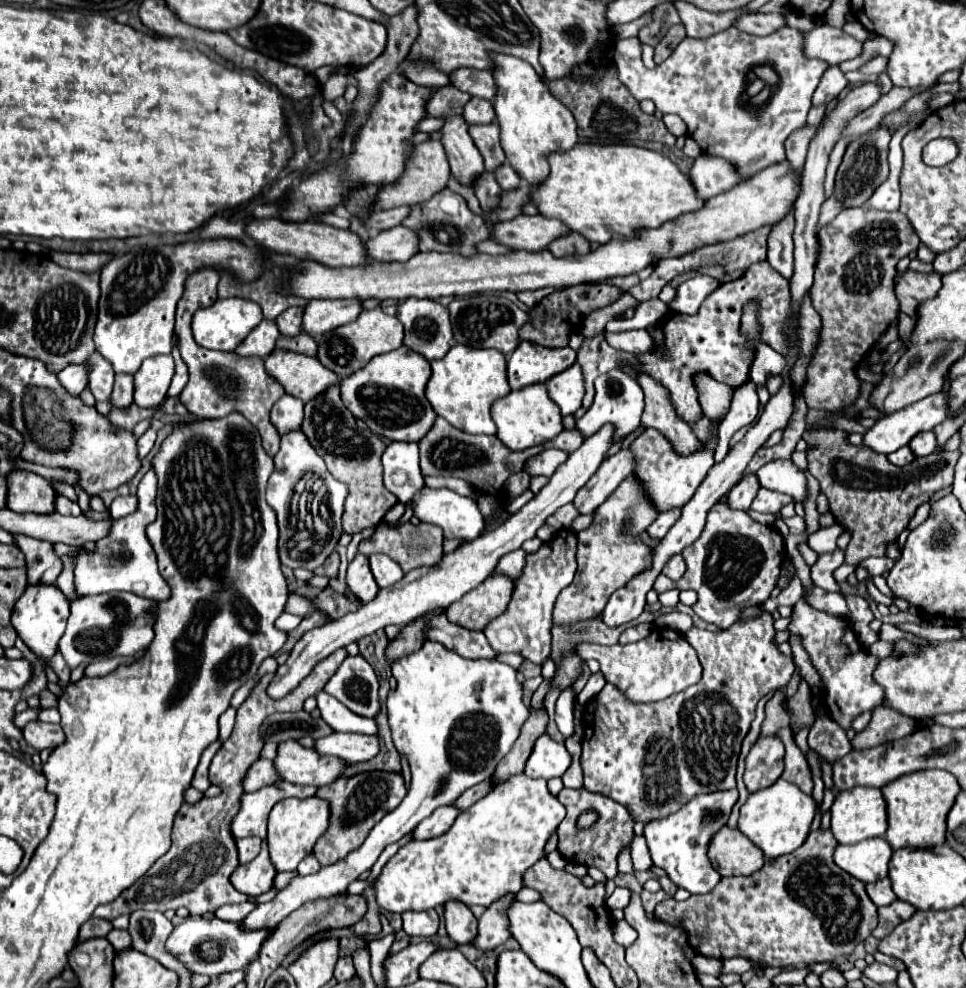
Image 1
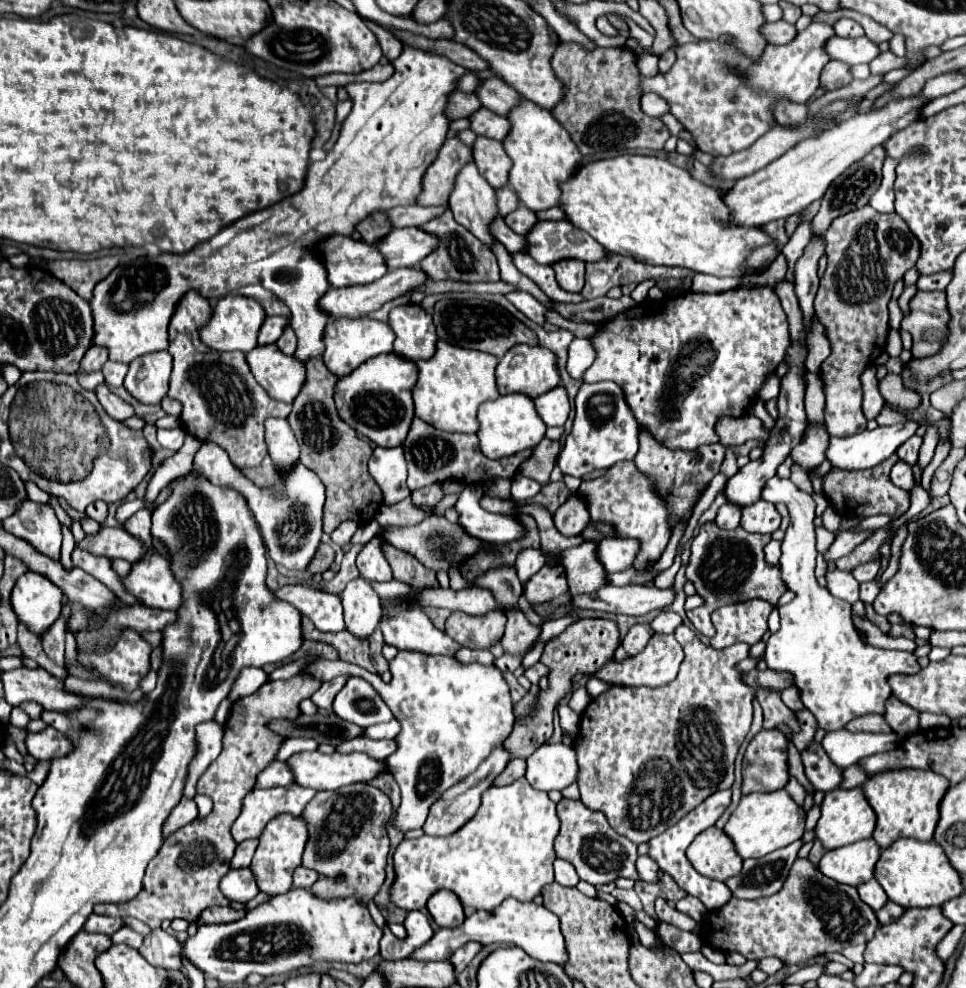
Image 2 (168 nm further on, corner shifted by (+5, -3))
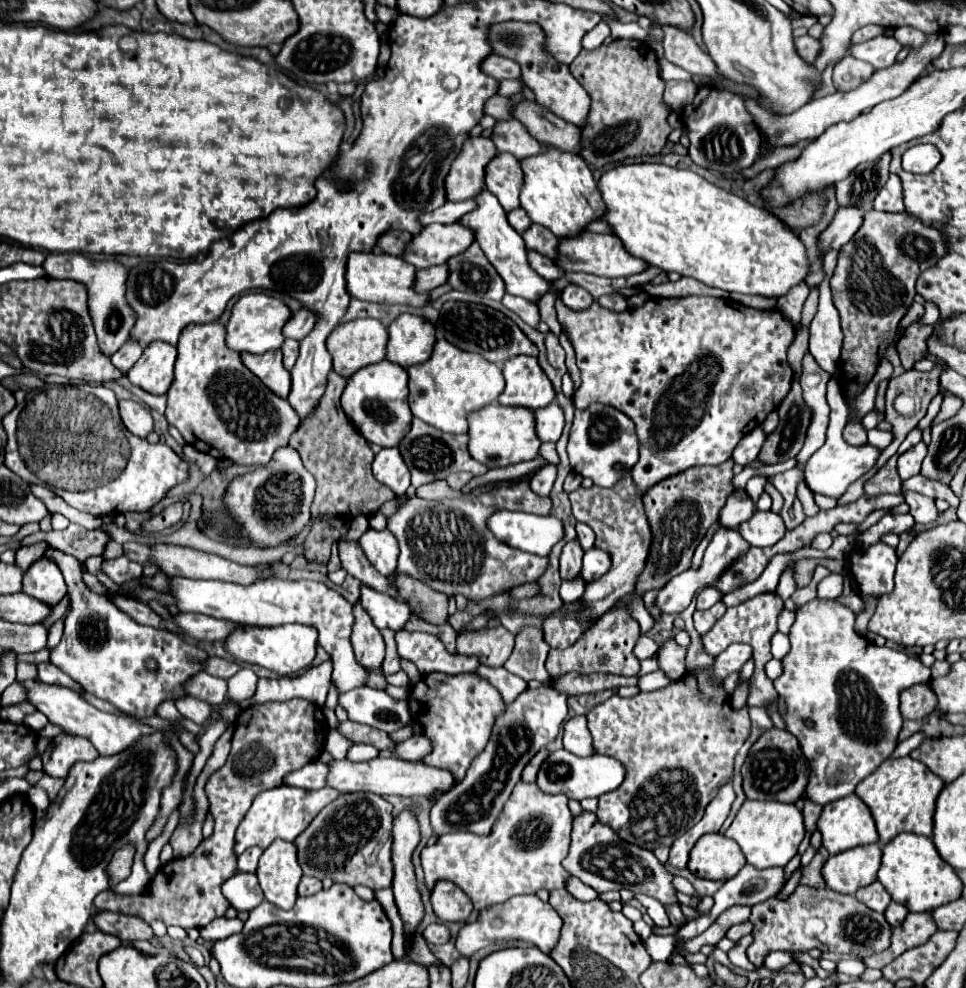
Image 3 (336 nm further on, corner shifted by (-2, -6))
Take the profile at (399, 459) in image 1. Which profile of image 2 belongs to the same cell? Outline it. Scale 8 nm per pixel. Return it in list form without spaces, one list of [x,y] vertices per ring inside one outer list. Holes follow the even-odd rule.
[[[375,447],[369,459],[369,473],[383,491],[385,505],[395,505],[411,495],[407,487],[407,463],[403,447]]]

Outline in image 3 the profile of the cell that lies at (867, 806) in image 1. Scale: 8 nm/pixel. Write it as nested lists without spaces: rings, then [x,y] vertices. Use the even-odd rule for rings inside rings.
[[[856,794],[826,804],[816,824],[822,834],[822,846],[830,854],[878,842],[874,818]]]

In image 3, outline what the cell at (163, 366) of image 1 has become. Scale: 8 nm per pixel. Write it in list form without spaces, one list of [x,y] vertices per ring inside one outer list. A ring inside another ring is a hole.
[[[150,342],[144,348],[140,360],[132,366],[132,370],[128,370],[126,376],[134,386],[140,386],[150,394],[166,394],[172,384],[174,360],[176,346],[168,346],[164,342]]]

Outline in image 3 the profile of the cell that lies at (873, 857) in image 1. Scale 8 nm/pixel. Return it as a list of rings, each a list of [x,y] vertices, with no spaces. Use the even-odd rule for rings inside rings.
[[[878,844],[856,846],[830,856],[822,866],[826,886],[834,892],[856,894],[856,890],[872,884],[880,866],[882,850]]]

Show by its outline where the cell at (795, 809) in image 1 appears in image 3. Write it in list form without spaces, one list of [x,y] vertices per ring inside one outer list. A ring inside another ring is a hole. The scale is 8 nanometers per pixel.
[[[746,800],[724,836],[732,838],[740,846],[750,866],[764,870],[768,866],[786,866],[796,856],[804,834],[806,834],[804,818],[794,804],[772,802],[772,800],[764,800],[764,802]]]

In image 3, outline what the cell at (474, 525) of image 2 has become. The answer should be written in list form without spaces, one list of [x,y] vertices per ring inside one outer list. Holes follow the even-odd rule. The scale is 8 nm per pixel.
[[[500,510],[488,518],[488,528],[502,542],[536,556],[548,556],[564,538],[564,526],[556,516]]]

